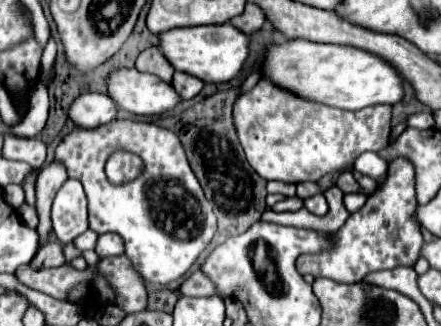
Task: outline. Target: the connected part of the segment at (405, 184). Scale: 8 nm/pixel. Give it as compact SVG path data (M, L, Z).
M394 159L390 163L390 171L388 171L388 179L386 183L380 187L380 191L372 193L368 197L368 201L364 203L362 209L350 213L348 221L338 229L336 233L336 245L334 249L326 251L326 253L318 253L318 255L300 255L296 261L296 269L300 275L314 275L314 277L326 277L338 283L356 283L362 281L364 275L372 273L372 269L396 269L396 267L414 267L414 263L420 257L420 245L422 241L422 233L420 233L420 225L414 219L414 211L416 211L416 195L414 195L414 167L410 161L398 161Z

